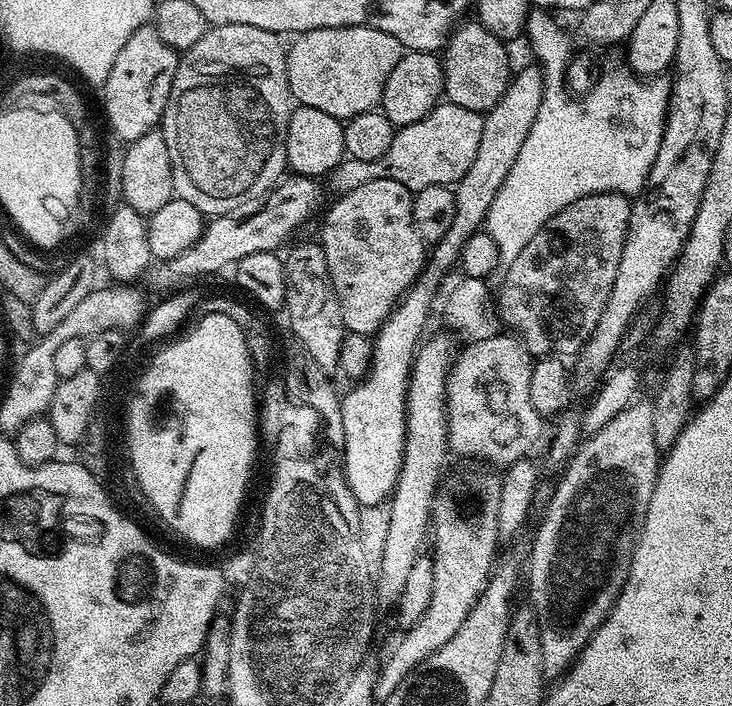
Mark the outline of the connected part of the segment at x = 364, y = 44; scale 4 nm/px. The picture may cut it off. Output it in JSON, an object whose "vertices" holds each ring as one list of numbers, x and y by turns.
{"vertices":[[354,26,353,28,319,28,318,30,310,30,309,32,301,32,295,37,296,40,287,49,288,58,288,94,289,97,299,107,313,108,314,110,323,110,325,114,330,114,330,118,347,122,350,118,354,118,358,114,366,114,367,112,380,108,380,99,384,93,386,86,386,78,390,78,390,70,394,70,394,66,398,66,398,62,405,54,405,48,400,45,398,38,394,38,390,34,386,34,379,26]]}

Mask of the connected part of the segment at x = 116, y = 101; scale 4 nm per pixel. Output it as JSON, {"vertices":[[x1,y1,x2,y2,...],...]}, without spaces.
{"vertices":[[145,26,130,34,130,42,122,46,114,66,102,85,104,112,108,115,111,131,125,142,142,138,153,131,164,117,164,107,170,98,170,86,174,86,174,74,178,63,175,48,166,46,155,27]]}

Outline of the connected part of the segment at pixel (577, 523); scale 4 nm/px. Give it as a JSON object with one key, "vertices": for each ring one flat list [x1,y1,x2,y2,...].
{"vertices":[[631,403,627,408,621,410,616,417,598,430,592,437,585,439,576,448,567,461,563,469,564,477,556,484,556,489,552,492,552,497,548,500,548,509,544,512,544,517,540,520,540,525,536,528,536,537,532,540,532,553,528,556,528,568,526,564,526,580,528,576,528,596,532,608,538,618,540,628,540,641,542,642,542,666,544,667,545,677,559,678,571,668,581,650,588,645,589,638,596,632,598,626,608,617,612,607,616,605,616,600,620,596,620,591,628,581,628,571,632,565,632,552,636,549,636,541,640,535,640,526,644,523,644,515,648,512,648,503,652,497,652,491,656,485,656,475,660,472,660,462,662,459,661,451,654,442,654,414,652,413,651,403,639,404]]}

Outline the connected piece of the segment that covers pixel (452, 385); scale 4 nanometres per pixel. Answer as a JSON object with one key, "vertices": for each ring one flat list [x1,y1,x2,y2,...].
{"vertices":[[499,334,486,341,474,341,467,346,459,349,458,355,453,359,452,368,448,372,448,385,446,386,446,402,448,403,448,446,453,453,456,452,460,458,471,458,476,462,483,462,489,466,507,466,525,459,529,455,528,452,540,440,540,435,544,432,544,424,546,424,545,417,538,414,538,410,534,410,534,406,530,403,530,374,532,373,532,366,534,357,529,352,528,347,525,346,523,339,516,334]]}

